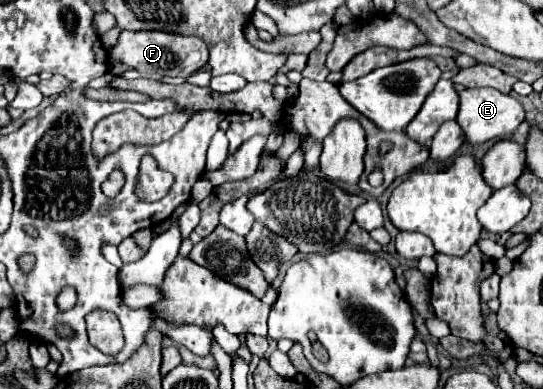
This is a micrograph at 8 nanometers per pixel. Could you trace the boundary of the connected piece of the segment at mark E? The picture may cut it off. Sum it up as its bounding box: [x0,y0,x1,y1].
[457,88,525,144]

